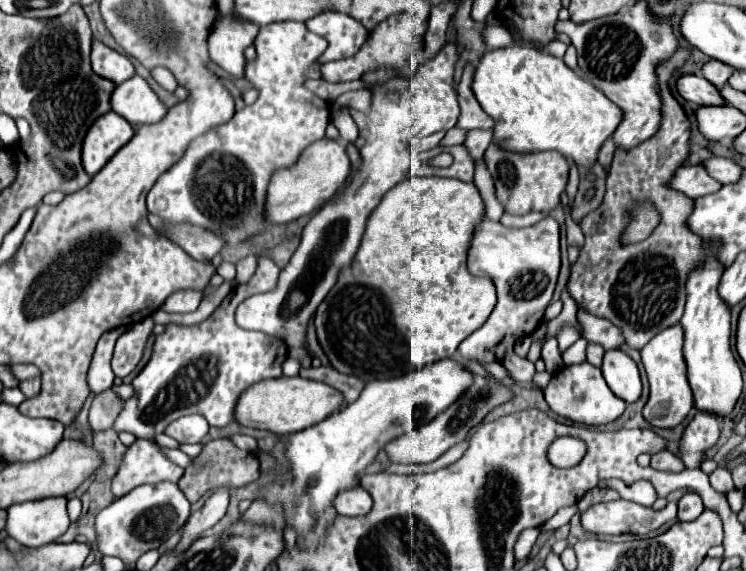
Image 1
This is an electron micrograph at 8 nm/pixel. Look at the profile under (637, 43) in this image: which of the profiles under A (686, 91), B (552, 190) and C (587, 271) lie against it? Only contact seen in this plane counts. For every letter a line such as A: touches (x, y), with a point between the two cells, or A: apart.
A: apart
B: apart
C: touches (651, 135)

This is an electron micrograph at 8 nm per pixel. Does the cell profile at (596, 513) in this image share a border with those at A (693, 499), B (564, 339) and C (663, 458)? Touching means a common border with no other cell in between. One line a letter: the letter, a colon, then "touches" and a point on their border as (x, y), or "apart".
A: touches (677, 510)
B: apart
C: apart

